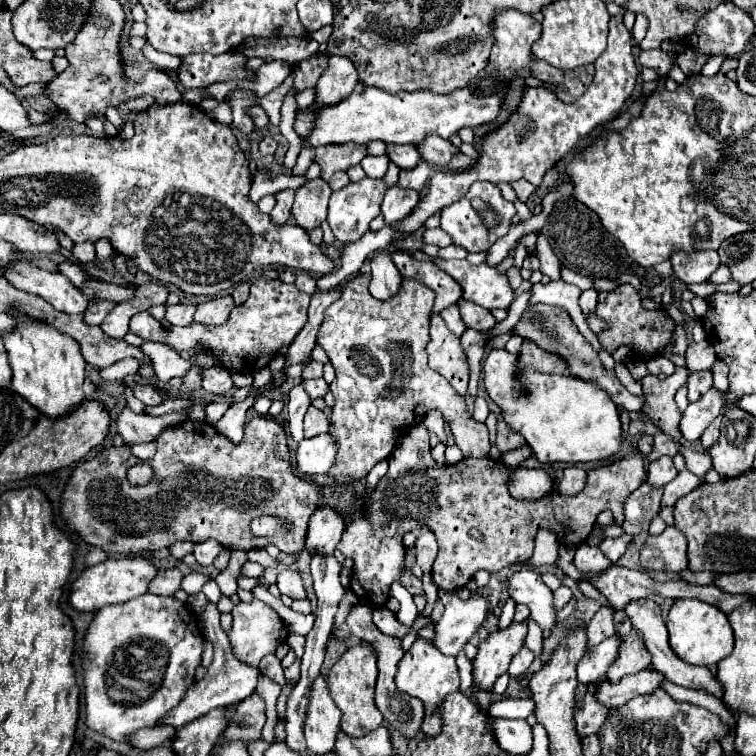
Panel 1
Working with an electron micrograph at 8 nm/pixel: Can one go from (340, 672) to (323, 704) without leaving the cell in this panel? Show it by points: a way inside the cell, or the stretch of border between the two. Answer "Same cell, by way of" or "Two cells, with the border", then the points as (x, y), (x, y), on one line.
Two cells, with the border (326, 677), (330, 696), (333, 698), (334, 704), (337, 705), (337, 707), (342, 711), (342, 730)

